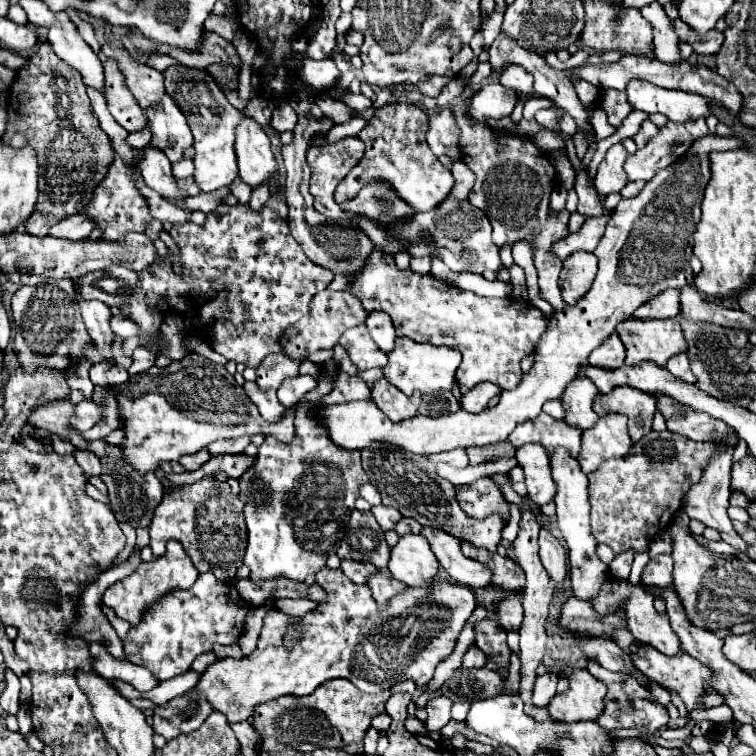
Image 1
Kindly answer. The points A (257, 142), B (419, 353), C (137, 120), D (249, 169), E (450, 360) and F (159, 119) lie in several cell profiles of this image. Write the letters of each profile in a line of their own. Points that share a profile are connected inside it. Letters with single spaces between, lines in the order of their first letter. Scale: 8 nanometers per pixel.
A D
B E
C
F

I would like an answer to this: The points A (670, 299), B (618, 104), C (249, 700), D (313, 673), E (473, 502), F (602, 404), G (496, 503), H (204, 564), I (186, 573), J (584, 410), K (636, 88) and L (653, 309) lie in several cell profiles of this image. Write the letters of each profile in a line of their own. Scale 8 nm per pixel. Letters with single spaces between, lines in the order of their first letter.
A L
B
C D
E G
F
H
I
J
K

